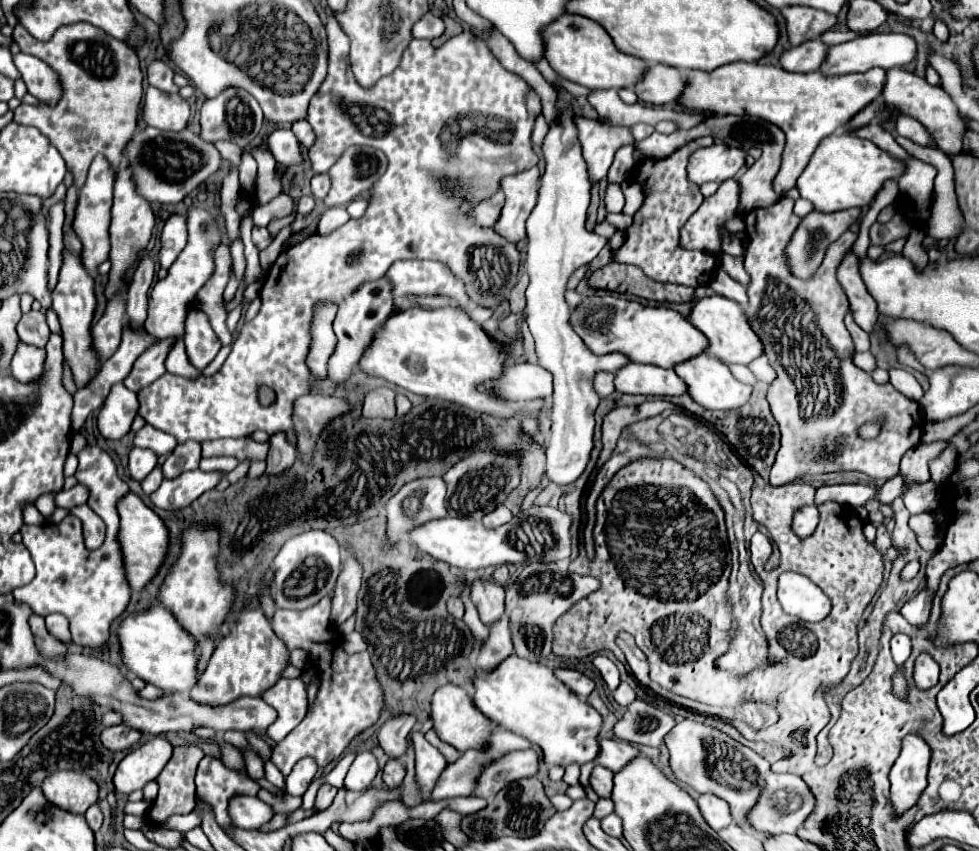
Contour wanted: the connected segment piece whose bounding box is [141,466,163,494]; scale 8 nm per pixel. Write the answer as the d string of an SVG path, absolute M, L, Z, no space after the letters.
M157 466L143 482L141 482L141 486L143 486L143 492L145 494L151 494L151 492L155 492L157 488L159 488L159 484L163 482L163 472L161 472L161 468Z

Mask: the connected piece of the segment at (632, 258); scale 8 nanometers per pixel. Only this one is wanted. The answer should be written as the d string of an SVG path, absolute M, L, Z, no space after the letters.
M697 138L689 142L687 146L679 148L673 152L669 158L663 160L651 160L647 158L641 166L635 168L635 180L643 186L645 190L645 202L637 210L633 224L627 230L625 244L613 252L613 258L617 262L627 262L639 266L645 276L657 282L673 282L673 284L683 284L683 286L705 286L715 270L717 258L709 252L699 252L699 250L683 250L679 246L679 230L687 222L687 218L701 206L703 194L699 192L699 186L693 184L687 178L687 162L689 156L697 148L711 146L713 138Z

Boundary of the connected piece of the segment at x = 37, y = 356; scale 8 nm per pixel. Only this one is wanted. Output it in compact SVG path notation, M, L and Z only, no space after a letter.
M19 340L13 360L11 360L11 374L19 382L33 382L35 378L43 374L43 362L45 362L43 348L37 348Z

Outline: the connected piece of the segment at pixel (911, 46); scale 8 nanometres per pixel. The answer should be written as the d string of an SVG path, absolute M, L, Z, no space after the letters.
M873 32L873 34L843 42L843 44L829 46L825 62L821 64L819 72L825 76L837 76L837 74L843 76L843 74L853 74L853 72L867 72L873 66L879 66L885 70L887 68L901 68L903 64L907 64L915 58L915 50L917 50L917 44L907 34L875 34Z

